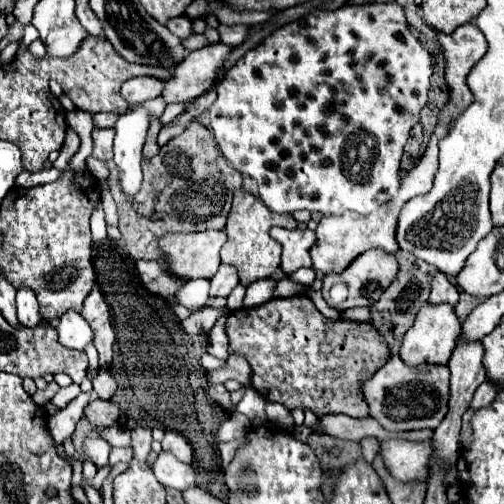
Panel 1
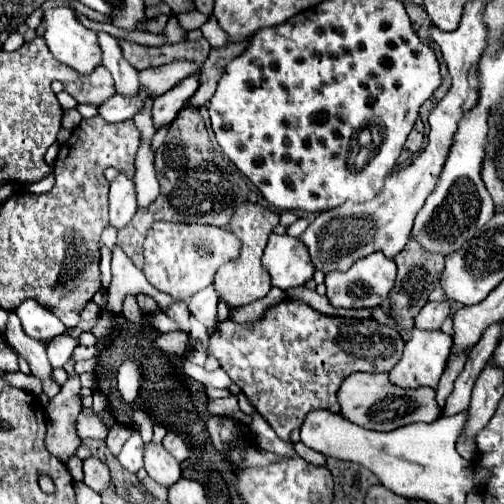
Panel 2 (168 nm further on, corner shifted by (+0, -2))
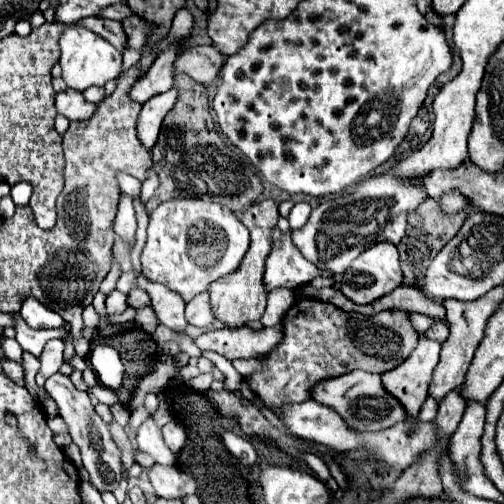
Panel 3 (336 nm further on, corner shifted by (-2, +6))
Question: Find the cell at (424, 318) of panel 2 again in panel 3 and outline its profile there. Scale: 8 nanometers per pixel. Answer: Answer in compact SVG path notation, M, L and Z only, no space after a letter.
M435 318L433 326L425 332L425 336L431 338L431 340L437 340L437 342L445 342L447 336L449 336L449 326L445 322L441 322L441 320Z

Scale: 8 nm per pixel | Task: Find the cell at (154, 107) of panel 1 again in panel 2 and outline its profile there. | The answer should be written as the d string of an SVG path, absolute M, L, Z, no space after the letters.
M119 174L115 182L111 182L109 190L109 224L115 230L125 228L125 224L131 222L135 210L137 210L135 184L129 176Z

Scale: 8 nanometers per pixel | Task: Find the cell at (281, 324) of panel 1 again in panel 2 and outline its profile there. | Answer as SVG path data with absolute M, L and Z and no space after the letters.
M283 300L281 304L267 310L267 314L255 326L241 326L233 320L221 322L211 340L211 354L219 360L221 368L231 376L231 380L243 390L255 410L269 422L275 434L289 440L289 434L301 426L301 420L311 410L331 410L339 412L337 390L343 378L351 372L389 372L403 354L403 336L385 324L375 320L357 318L333 318L325 316L301 300Z

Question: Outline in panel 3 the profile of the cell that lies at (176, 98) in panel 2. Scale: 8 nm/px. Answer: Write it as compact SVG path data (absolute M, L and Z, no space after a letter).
M171 88L169 92L163 92L147 100L147 104L143 104L143 110L137 122L137 130L139 130L139 140L143 142L145 148L151 148L155 144L163 118L167 116L167 112L171 112L177 96L179 96L179 90Z

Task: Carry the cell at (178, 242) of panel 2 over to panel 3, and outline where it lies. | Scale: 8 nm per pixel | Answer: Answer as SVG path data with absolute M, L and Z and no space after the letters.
M177 198L159 204L149 216L141 266L149 280L165 284L189 302L199 292L205 292L213 280L237 270L247 248L249 232L229 208L197 198Z

